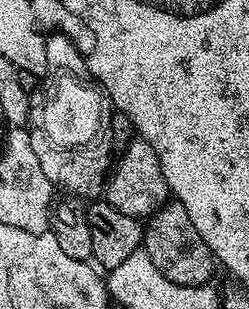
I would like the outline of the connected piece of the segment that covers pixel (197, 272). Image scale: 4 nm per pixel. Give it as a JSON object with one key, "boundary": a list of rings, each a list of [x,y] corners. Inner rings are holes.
{"boundary":[[[169,200],[168,204],[147,218],[142,248],[150,255],[154,267],[158,267],[158,271],[162,271],[170,283],[207,285],[213,280],[214,258],[210,247],[206,247],[202,235],[198,235],[198,227],[194,227],[190,215],[186,215],[186,207],[182,207],[178,200]]]}

